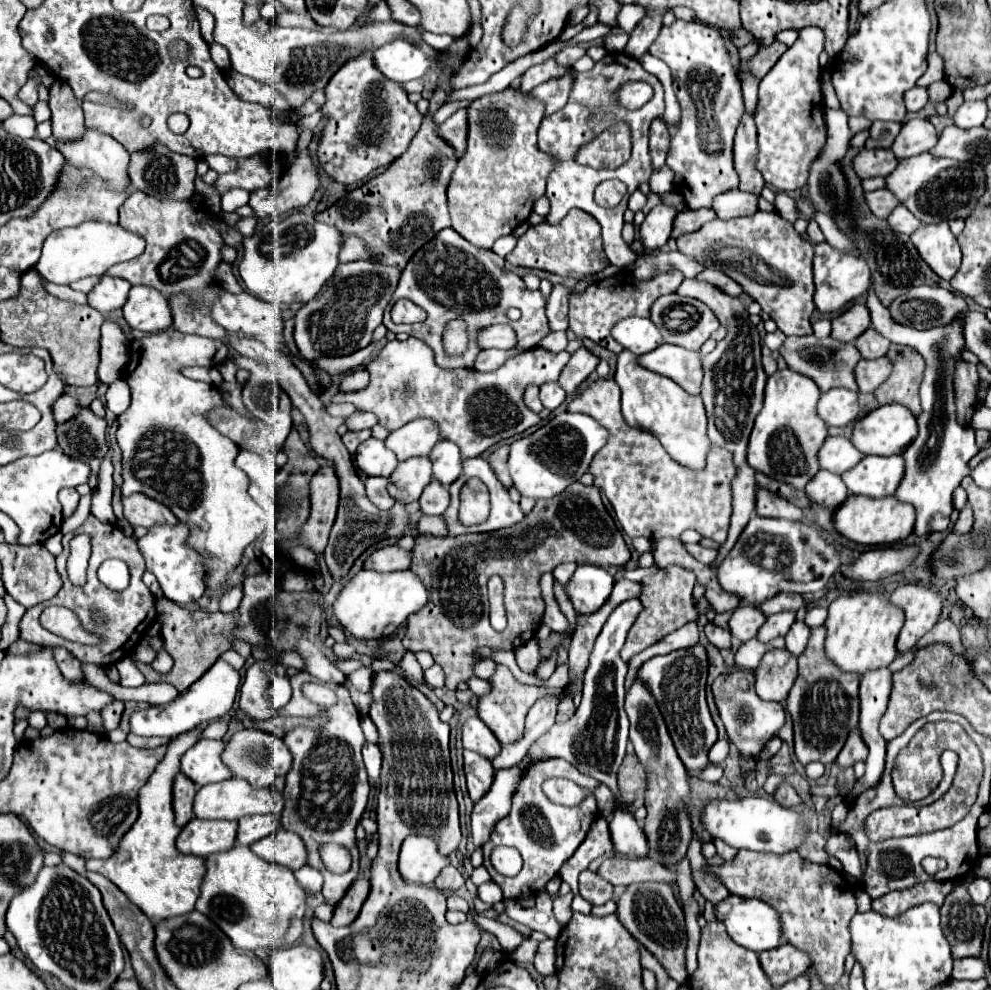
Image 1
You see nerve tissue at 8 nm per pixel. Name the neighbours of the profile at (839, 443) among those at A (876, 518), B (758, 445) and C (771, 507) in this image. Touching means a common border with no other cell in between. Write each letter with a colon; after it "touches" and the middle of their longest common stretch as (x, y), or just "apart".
A: apart
B: touches (819, 450)
C: apart

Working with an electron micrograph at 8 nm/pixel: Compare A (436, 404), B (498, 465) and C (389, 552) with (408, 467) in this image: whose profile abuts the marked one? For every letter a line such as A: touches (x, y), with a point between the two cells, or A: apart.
A: apart
B: apart
C: apart

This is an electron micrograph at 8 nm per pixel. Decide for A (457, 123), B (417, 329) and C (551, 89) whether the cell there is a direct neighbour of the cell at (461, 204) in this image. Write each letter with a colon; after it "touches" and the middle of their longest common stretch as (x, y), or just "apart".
A: touches (468, 130)
B: touches (468, 240)
C: touches (538, 101)

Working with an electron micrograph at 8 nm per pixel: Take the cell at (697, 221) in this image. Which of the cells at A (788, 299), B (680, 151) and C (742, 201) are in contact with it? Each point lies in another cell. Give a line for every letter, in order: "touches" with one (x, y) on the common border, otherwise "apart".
A: touches (704, 225)
B: touches (699, 208)
C: touches (716, 212)

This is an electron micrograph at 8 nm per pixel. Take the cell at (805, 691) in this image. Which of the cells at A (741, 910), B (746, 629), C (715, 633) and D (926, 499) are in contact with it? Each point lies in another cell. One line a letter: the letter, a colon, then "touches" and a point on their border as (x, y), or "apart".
A: apart
B: apart
C: apart
D: apart

